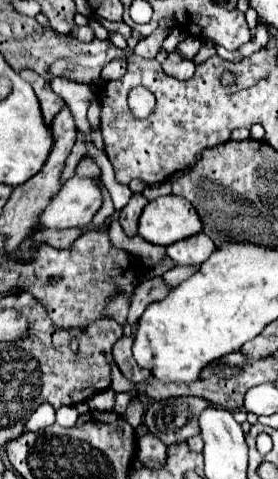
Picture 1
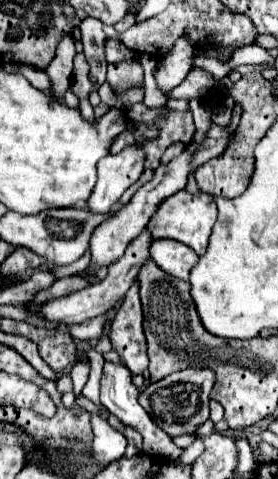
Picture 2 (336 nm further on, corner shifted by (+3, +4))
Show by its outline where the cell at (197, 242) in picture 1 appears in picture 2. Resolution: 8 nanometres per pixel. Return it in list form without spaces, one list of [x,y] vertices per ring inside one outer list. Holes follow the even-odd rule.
[[[153,240],[151,242],[151,258],[159,268],[163,268],[167,274],[187,280],[189,270],[197,264],[199,256],[185,244],[175,240]]]

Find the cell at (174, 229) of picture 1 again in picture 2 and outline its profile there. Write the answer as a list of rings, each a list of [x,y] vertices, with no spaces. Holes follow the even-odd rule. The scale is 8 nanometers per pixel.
[[[179,190],[173,196],[169,196],[167,200],[163,200],[163,204],[159,204],[159,208],[155,210],[155,216],[147,224],[147,230],[151,232],[153,238],[179,240],[179,242],[191,246],[199,256],[203,256],[207,250],[207,240],[209,240],[215,220],[217,220],[217,206],[213,202],[213,196],[189,194],[185,190]]]

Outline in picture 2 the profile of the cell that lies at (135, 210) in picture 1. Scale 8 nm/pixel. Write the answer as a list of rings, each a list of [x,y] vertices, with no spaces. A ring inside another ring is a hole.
[[[137,280],[127,290],[123,304],[111,322],[109,340],[113,344],[113,350],[121,356],[125,366],[131,370],[131,374],[141,374],[149,366]]]

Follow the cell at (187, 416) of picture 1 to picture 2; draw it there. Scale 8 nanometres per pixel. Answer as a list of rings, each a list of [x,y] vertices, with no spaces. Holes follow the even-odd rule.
[[[187,368],[183,372],[173,372],[159,382],[151,382],[141,394],[139,404],[147,410],[151,420],[169,436],[191,434],[209,418],[209,392],[215,384],[215,372],[209,368]]]

